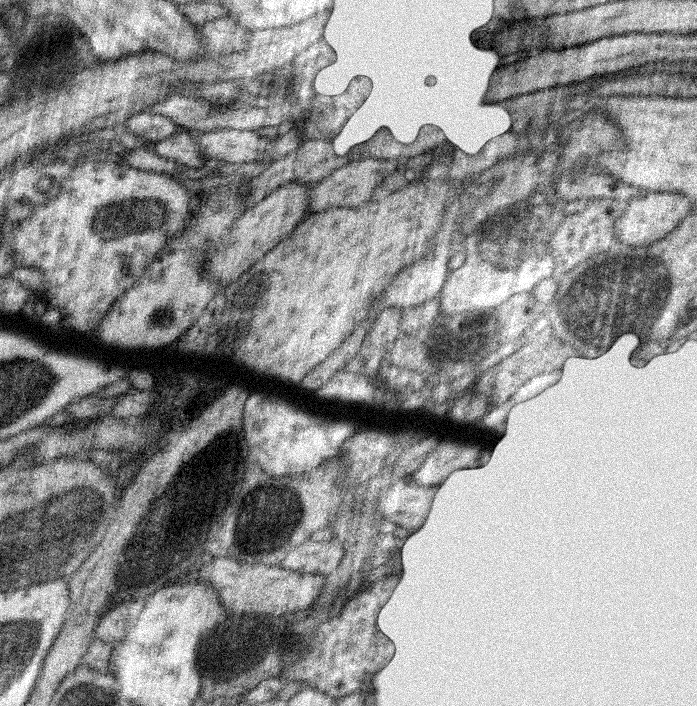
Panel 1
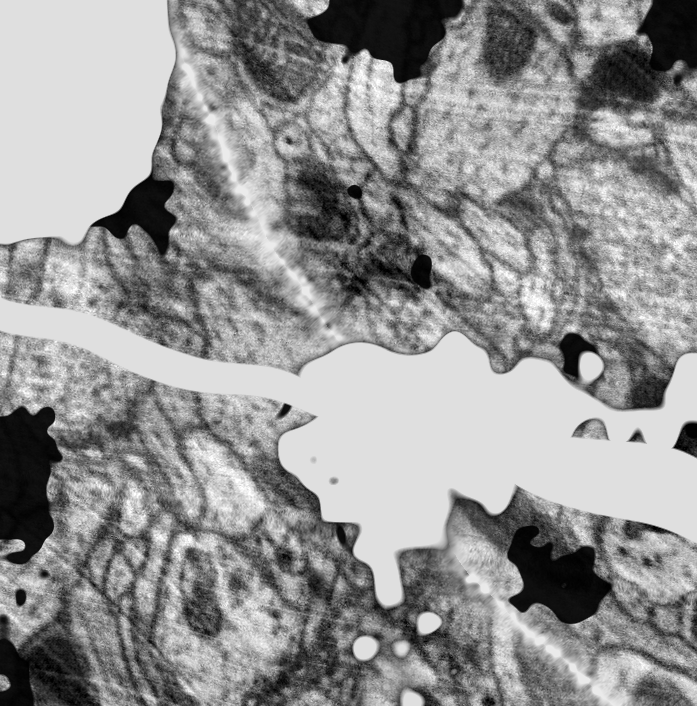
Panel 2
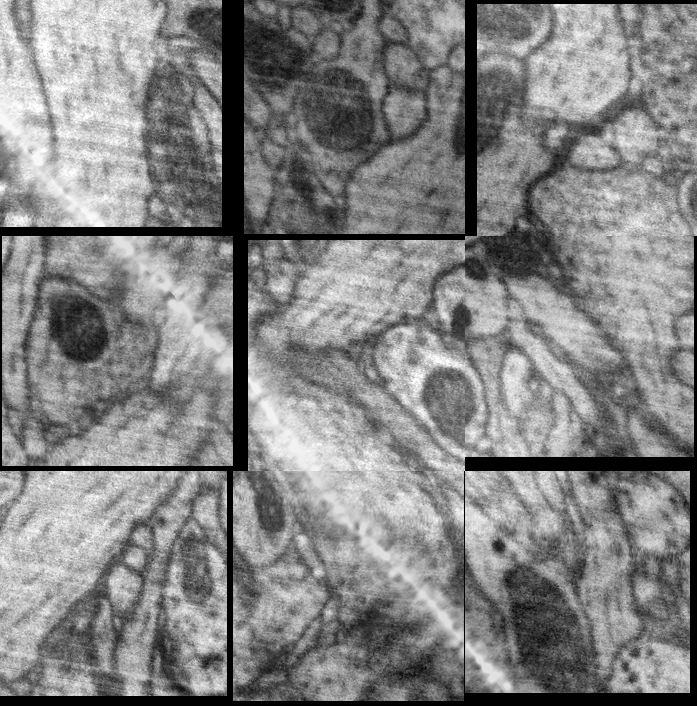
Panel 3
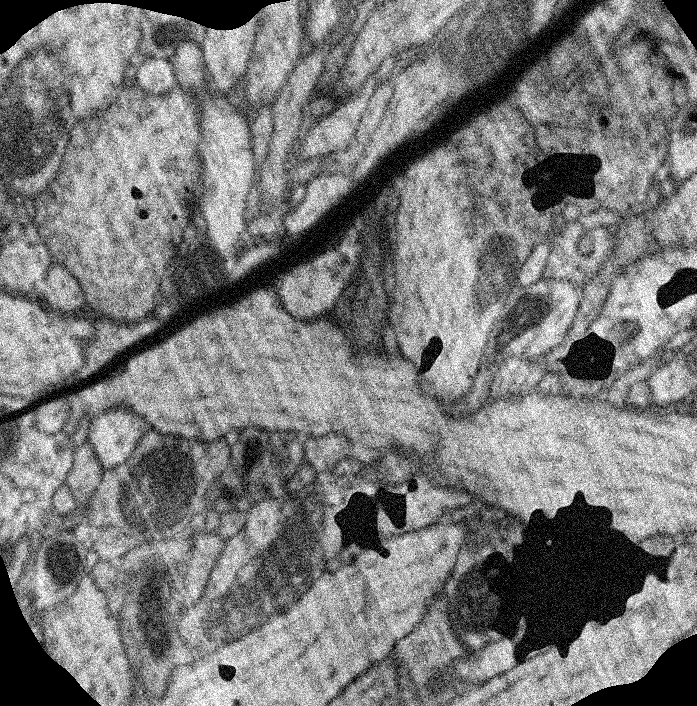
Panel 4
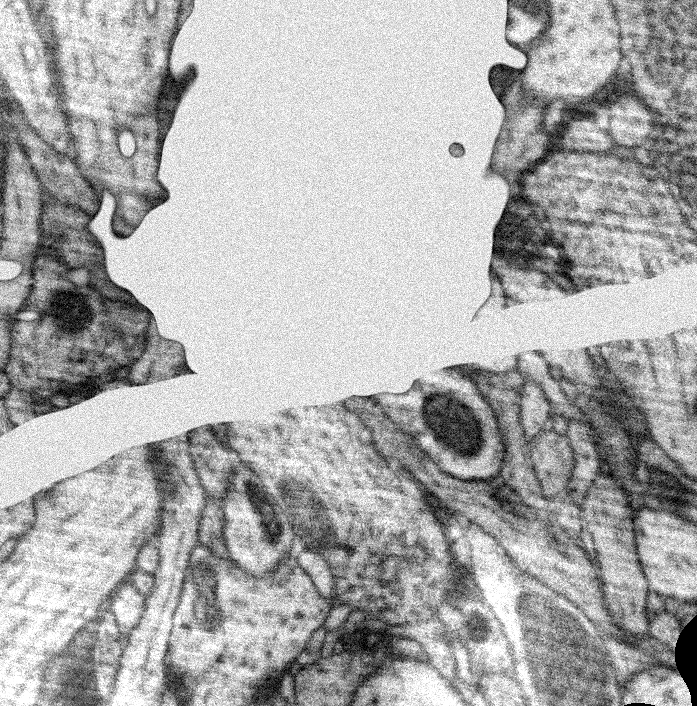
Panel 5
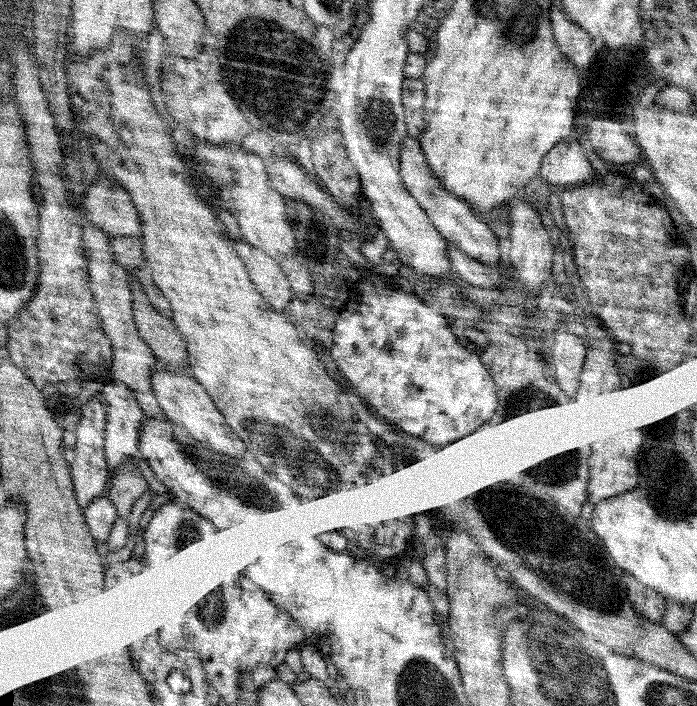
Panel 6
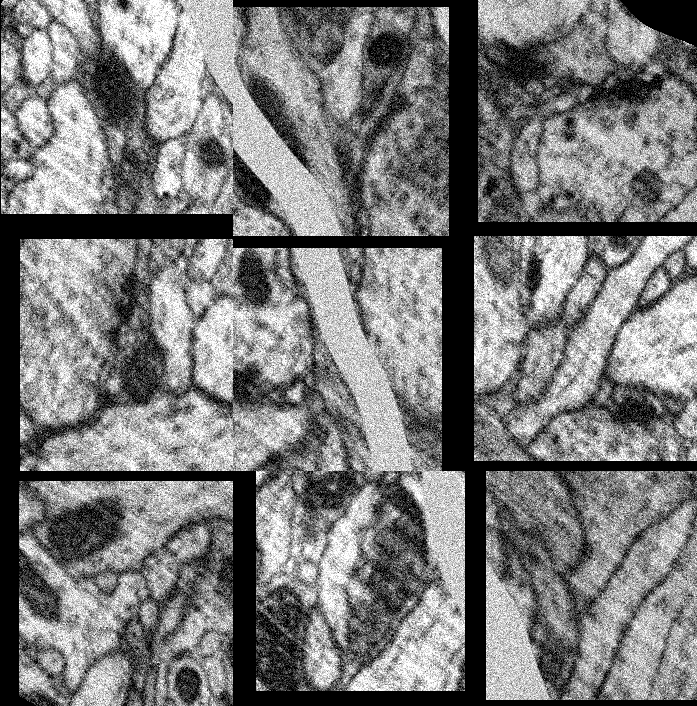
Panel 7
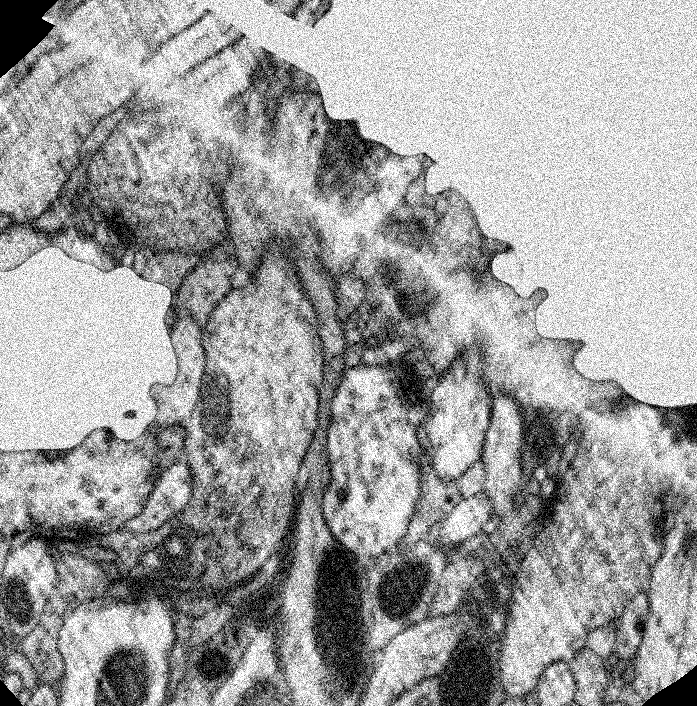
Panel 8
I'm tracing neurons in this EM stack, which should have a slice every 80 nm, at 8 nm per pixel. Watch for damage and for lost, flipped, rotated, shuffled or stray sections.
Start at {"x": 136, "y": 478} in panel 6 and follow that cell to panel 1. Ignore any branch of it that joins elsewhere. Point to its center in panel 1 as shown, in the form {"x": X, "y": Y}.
{"x": 182, "y": 148}

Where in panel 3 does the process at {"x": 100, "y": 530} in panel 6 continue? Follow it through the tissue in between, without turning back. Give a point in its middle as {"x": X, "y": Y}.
{"x": 123, "y": 586}

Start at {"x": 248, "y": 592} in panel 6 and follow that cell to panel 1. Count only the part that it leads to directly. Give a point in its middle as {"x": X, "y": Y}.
{"x": 94, "y": 240}

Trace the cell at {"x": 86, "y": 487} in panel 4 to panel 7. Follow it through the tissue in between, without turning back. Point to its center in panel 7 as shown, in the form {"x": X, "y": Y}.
{"x": 160, "y": 570}

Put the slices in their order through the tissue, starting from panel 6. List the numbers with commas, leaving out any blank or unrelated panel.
6, 1, 2, 8, 7, 5, 3, 4

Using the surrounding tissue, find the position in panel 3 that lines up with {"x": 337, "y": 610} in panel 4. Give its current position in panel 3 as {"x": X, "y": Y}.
{"x": 118, "y": 183}

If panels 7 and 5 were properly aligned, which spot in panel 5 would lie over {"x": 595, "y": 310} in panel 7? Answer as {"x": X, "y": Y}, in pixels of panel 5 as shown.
{"x": 186, "y": 502}

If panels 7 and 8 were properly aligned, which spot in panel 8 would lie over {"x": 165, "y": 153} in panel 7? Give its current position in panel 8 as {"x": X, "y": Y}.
{"x": 443, "y": 610}

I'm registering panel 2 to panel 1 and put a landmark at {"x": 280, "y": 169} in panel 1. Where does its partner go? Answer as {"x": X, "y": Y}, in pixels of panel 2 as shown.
{"x": 154, "y": 446}

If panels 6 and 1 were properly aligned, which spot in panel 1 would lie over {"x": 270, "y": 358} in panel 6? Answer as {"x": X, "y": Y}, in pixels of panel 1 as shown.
{"x": 333, "y": 294}

